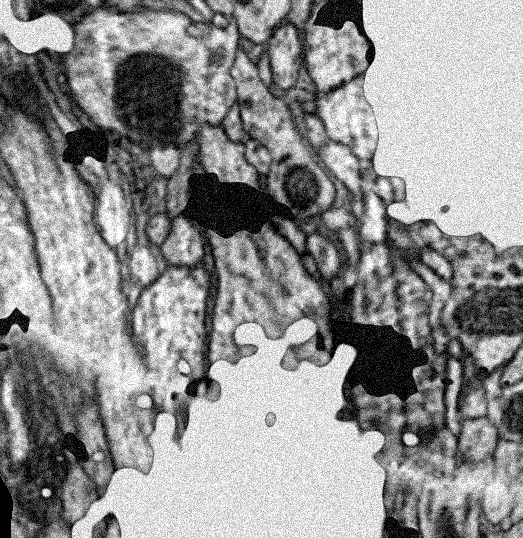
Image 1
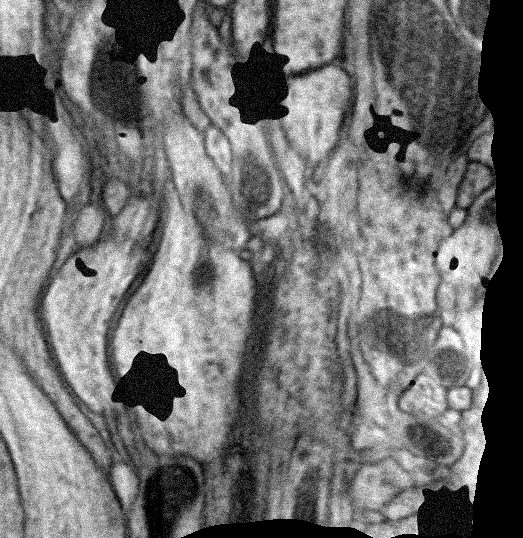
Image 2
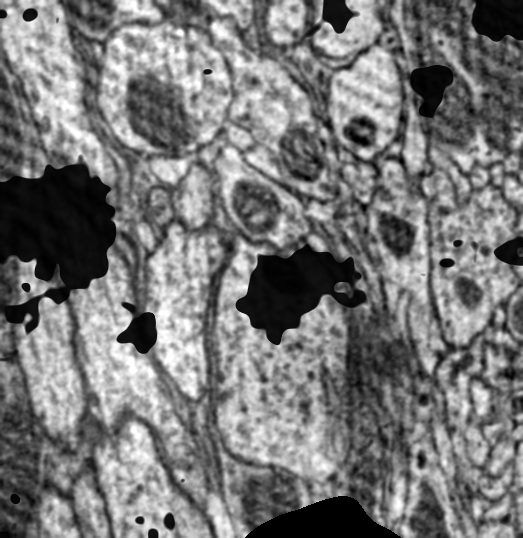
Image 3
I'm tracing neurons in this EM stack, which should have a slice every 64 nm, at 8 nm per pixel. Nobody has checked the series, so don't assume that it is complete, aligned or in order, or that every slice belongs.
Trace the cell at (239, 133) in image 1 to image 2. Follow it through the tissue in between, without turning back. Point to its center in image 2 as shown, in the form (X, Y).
(191, 106)

